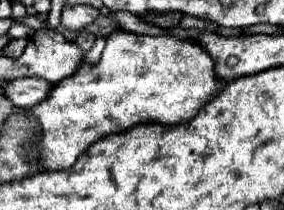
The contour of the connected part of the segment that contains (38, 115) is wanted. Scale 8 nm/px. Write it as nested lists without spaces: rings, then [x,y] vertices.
[[[113,30],[107,36],[107,46],[101,54],[101,60],[95,64],[81,62],[81,66],[69,78],[57,82],[47,98],[33,108],[27,108],[25,114],[29,120],[39,124],[37,142],[29,142],[27,148],[37,152],[37,170],[53,172],[53,170],[69,170],[75,160],[97,140],[107,134],[119,134],[141,122],[161,122],[161,124],[179,124],[189,118],[217,92],[221,92],[225,84],[215,76],[213,62],[209,54],[195,46],[193,40],[179,40],[173,36],[143,36],[127,30]]]

